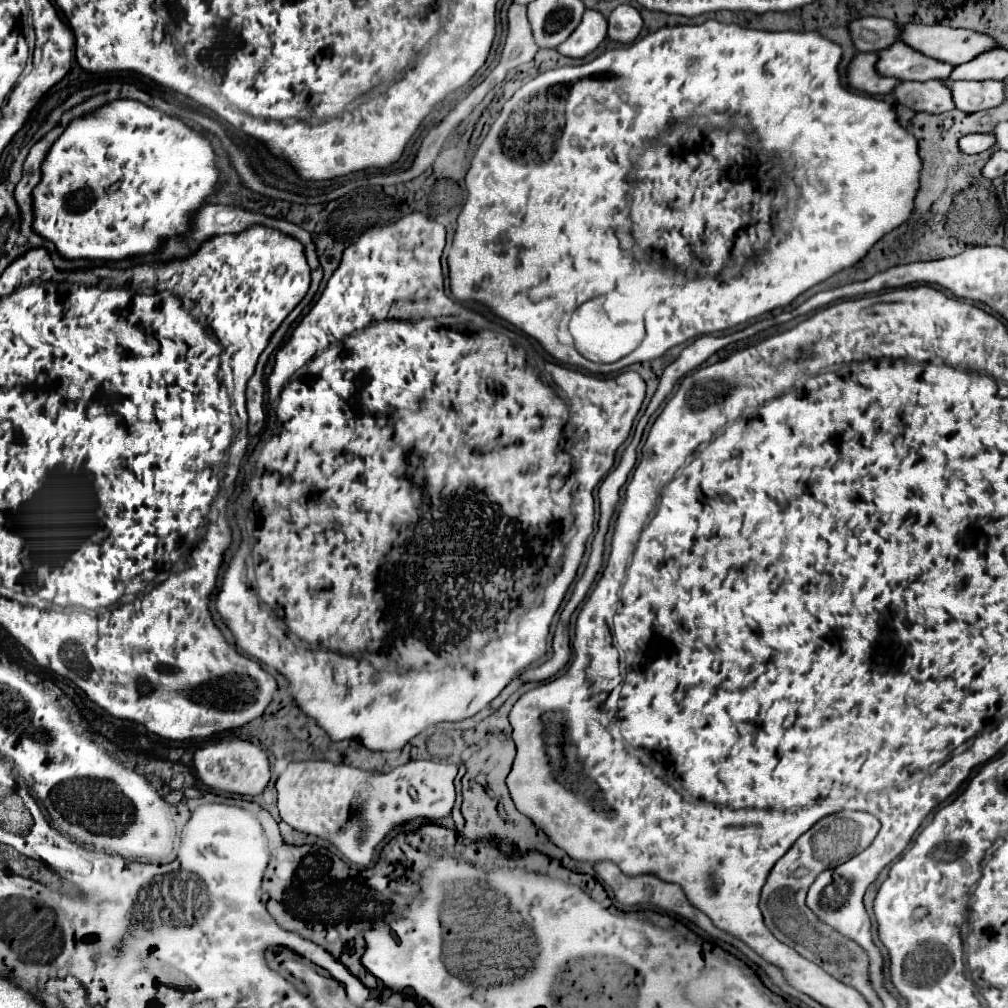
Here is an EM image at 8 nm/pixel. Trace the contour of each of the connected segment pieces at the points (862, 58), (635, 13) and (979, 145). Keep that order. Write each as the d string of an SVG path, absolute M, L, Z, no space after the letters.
M857 54L849 66L849 84L855 90L875 94L891 94L899 84L897 78L887 78L877 72L877 54Z
M623 4L623 6L617 6L611 16L609 16L609 38L611 40L617 40L617 42L633 42L639 32L641 32L641 26L643 26L643 20L641 20L641 14L637 8L629 6L629 4Z
M971 134L971 136L963 136L959 140L959 148L965 154L981 154L981 152L989 150L995 142L997 140L993 134Z

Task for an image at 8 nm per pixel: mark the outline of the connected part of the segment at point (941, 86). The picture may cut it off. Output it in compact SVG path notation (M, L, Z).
M941 80L933 82L901 82L893 92L899 104L911 110L923 110L929 114L941 114L955 108L951 88Z

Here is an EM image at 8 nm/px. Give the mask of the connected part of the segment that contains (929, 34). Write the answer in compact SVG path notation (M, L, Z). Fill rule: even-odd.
M901 26L901 40L921 54L949 62L963 64L971 62L979 54L987 50L1001 48L1001 44L981 32L965 30L965 28L947 28L947 26Z

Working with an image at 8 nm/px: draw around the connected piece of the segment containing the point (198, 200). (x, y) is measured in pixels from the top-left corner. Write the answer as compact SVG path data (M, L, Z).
M117 100L91 116L73 120L51 146L43 162L43 178L33 190L33 228L51 240L65 258L123 260L155 252L161 240L187 230L191 214L213 194L215 182L217 166L209 140L187 128L181 120L141 102Z

